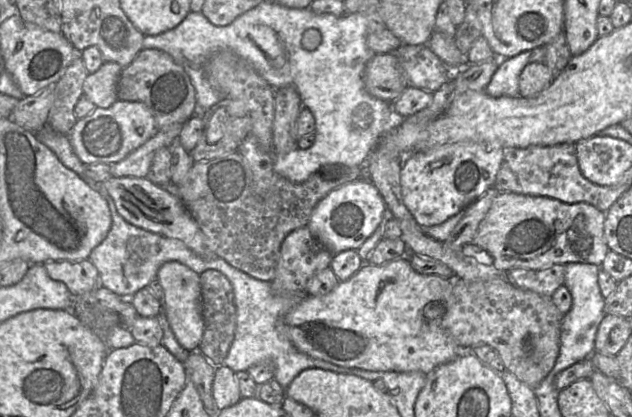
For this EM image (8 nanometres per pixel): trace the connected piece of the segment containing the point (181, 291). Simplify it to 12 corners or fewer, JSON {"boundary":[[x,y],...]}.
{"boundary":[[171,261],[156,280],[176,340],[198,351],[204,334],[200,276]]}

